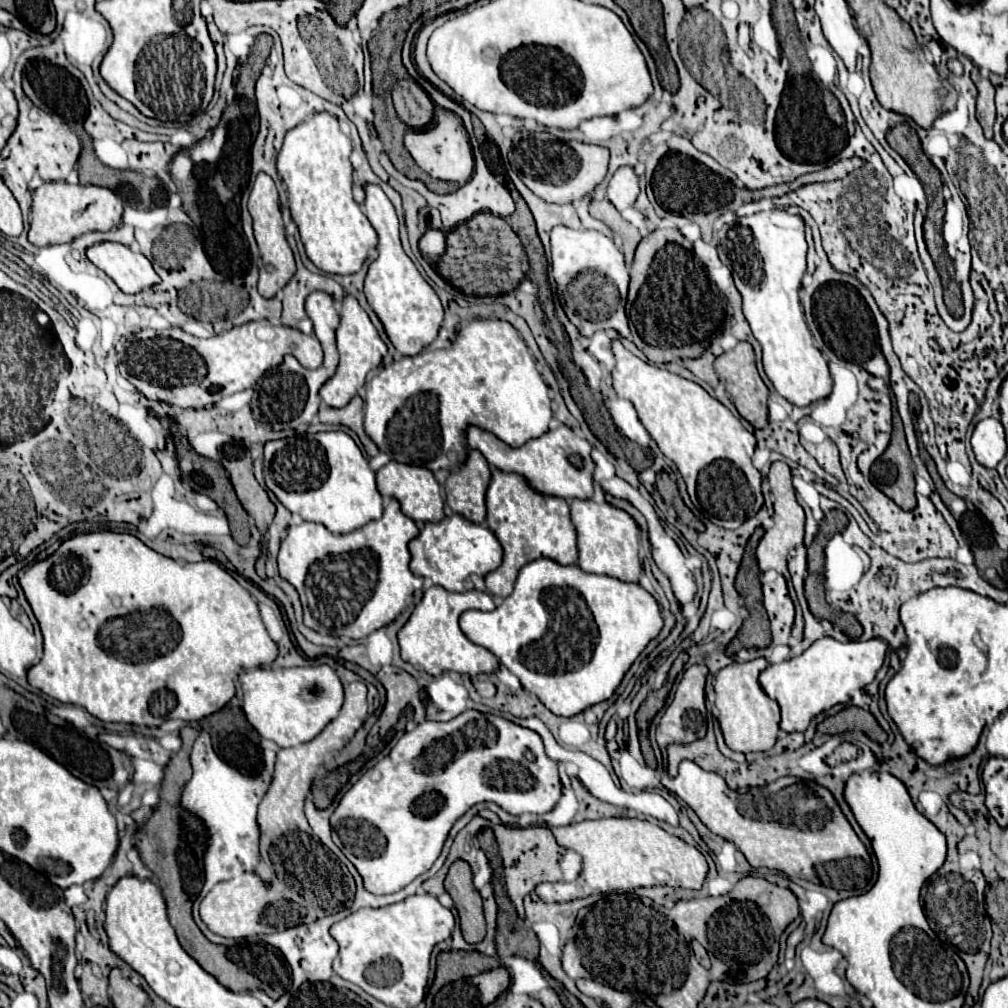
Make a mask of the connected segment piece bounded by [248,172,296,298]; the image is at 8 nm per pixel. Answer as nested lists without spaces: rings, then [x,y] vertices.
[[[260,172],[256,178],[256,184],[250,192],[250,202],[248,202],[248,210],[254,218],[254,236],[260,248],[260,256],[262,256],[262,268],[260,268],[260,280],[258,280],[258,292],[264,298],[274,298],[290,280],[290,276],[294,276],[294,254],[286,242],[286,234],[284,234],[284,224],[282,224],[282,212],[280,212],[280,202],[278,202],[278,190],[274,180]]]

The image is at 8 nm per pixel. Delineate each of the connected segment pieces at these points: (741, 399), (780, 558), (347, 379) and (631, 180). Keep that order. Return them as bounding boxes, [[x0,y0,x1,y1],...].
[[714,342,768,428],[756,462,804,578],[320,296,386,408],[608,166,638,210]]

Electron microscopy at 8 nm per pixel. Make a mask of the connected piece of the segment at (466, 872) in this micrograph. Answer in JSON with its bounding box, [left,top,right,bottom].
[444,860,486,944]

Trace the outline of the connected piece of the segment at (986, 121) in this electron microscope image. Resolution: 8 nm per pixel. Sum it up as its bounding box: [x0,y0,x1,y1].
[974,72,996,138]

